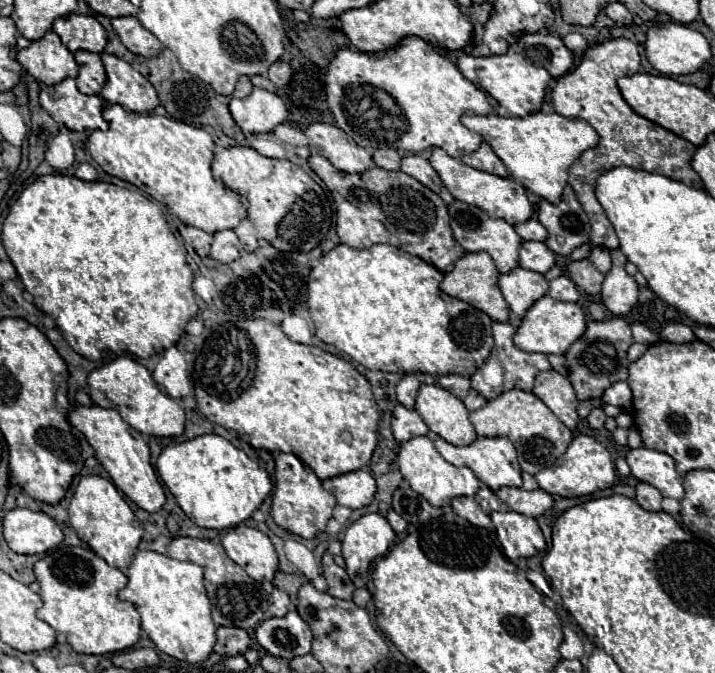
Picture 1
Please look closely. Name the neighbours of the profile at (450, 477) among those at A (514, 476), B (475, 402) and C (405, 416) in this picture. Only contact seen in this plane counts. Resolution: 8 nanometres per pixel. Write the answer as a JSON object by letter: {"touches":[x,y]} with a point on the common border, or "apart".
{"A":{"touches":[454,464]},"B":"apart","C":{"touches":[414,436]}}

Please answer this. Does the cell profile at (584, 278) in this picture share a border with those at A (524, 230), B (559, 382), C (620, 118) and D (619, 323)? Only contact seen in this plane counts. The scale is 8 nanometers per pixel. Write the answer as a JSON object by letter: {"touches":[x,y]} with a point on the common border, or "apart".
{"A":"apart","B":"apart","C":{"touches":[579,258]},"D":"apart"}

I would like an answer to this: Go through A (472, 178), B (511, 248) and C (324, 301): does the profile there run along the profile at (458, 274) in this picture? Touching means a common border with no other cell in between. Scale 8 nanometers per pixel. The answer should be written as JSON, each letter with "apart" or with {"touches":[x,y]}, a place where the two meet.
{"A":"apart","B":{"touches":[490,258]},"C":{"touches":[464,300]}}

